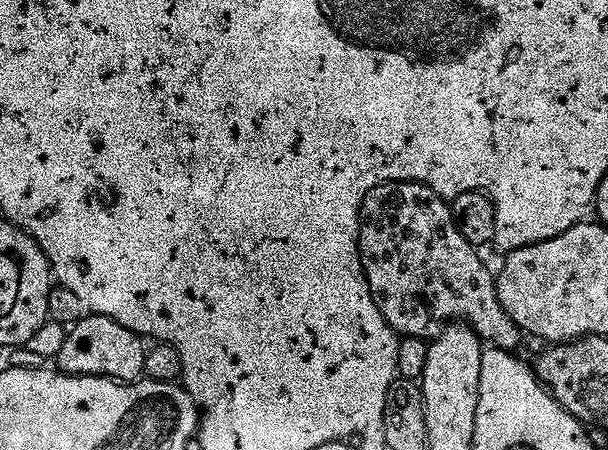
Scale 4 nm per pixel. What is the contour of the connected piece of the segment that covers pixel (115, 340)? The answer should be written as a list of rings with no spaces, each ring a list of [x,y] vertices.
[[[88,314],[69,331],[62,352],[56,359],[56,366],[64,374],[76,377],[105,377],[127,384],[137,381],[144,374],[146,354],[145,343],[139,335],[122,328],[109,317]]]

